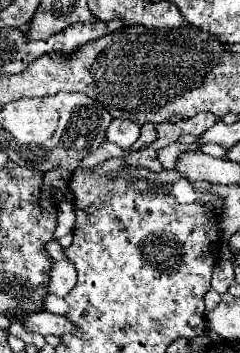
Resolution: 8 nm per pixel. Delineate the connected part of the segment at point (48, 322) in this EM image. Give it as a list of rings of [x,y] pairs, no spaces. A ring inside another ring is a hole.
[[[42,311],[42,313],[36,313],[36,315],[24,315],[22,323],[24,323],[30,331],[42,333],[44,337],[46,337],[46,335],[62,337],[64,333],[76,331],[76,327],[74,327],[64,315],[54,315],[54,313],[48,313],[48,311]]]

